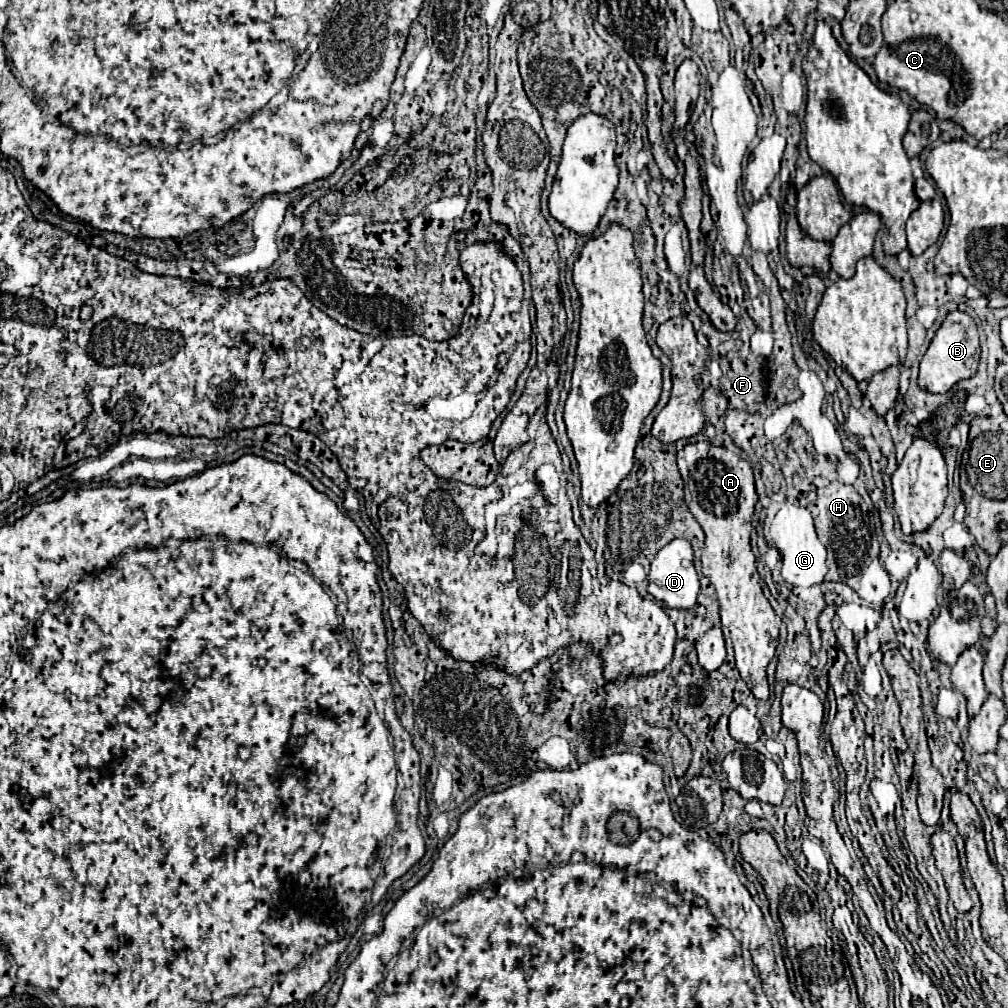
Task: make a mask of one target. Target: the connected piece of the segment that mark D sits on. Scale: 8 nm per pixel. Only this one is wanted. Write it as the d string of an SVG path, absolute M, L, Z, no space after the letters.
M675 538L657 552L657 556L651 562L647 592L663 604L669 604L669 608L689 610L695 606L695 598L699 594L699 580L693 566L693 550L685 538Z

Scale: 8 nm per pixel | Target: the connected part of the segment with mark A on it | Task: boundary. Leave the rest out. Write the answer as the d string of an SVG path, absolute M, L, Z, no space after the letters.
M709 442L685 444L685 448L677 452L677 464L685 482L685 504L705 532L705 548L701 556L703 574L715 586L721 624L731 632L737 668L753 696L767 700L769 684L765 670L775 656L781 618L763 596L755 556L749 546L749 534L753 528L751 516L757 502L751 464L735 452L723 446L711 446Z

